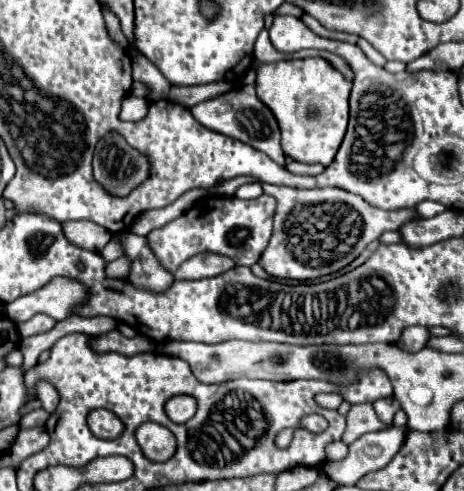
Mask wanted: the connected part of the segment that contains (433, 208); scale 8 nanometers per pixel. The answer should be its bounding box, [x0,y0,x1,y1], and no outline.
[414,201,446,219]

